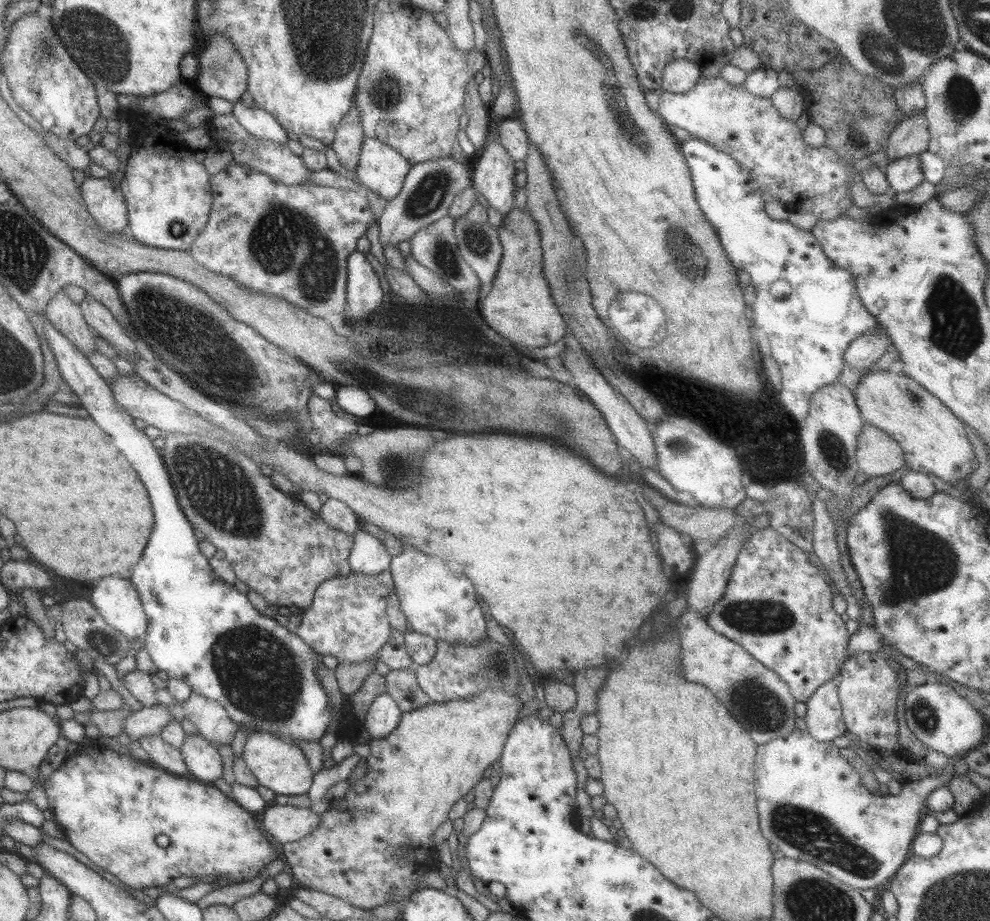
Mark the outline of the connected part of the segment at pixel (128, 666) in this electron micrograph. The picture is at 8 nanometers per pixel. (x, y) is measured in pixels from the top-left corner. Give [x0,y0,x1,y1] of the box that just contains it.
[89,576,147,681]

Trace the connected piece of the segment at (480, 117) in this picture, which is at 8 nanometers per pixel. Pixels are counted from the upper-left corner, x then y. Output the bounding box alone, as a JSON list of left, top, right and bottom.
[464,74,491,151]

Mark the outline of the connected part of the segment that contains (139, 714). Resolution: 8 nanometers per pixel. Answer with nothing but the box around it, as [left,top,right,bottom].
[123,704,171,741]

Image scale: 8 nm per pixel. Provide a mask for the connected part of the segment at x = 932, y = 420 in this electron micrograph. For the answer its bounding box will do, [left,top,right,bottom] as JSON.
[854,370,973,485]

